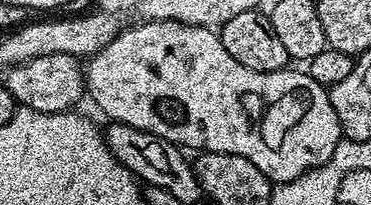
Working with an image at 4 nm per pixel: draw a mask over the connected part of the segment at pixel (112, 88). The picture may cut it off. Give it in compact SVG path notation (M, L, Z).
M145 20L137 23L131 30L123 29L114 37L98 54L89 59L85 67L86 88L89 97L94 97L94 102L107 114L107 119L132 124L132 128L140 128L144 132L152 132L157 138L163 138L173 142L179 148L191 146L194 152L209 152L212 154L235 154L244 156L244 160L252 160L260 172L270 179L271 183L290 182L297 183L298 177L307 174L310 170L322 166L336 152L339 142L343 141L344 135L340 128L340 120L332 108L330 91L322 86L308 72L302 74L295 68L277 70L276 72L256 72L252 68L244 68L240 60L232 60L228 56L228 48L224 48L221 37L213 29L204 26L185 26L182 22L148 22Z

